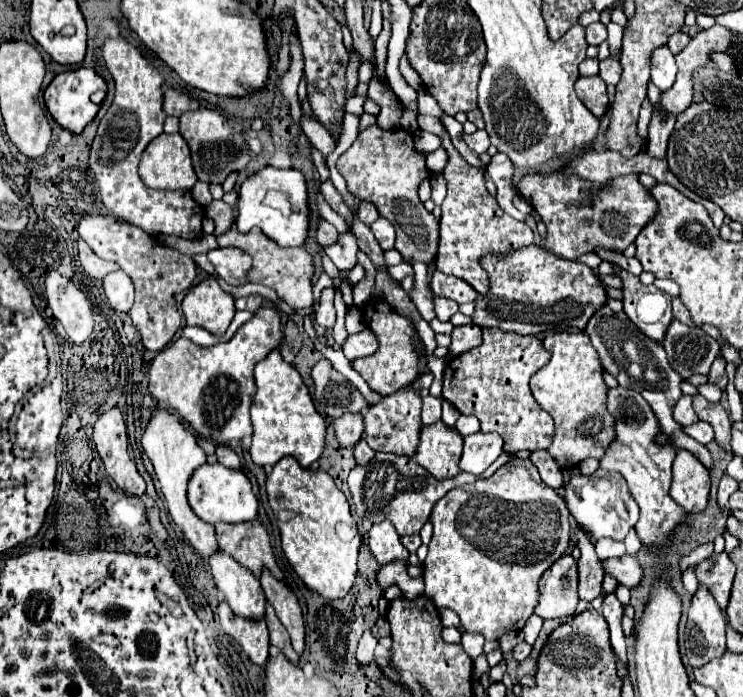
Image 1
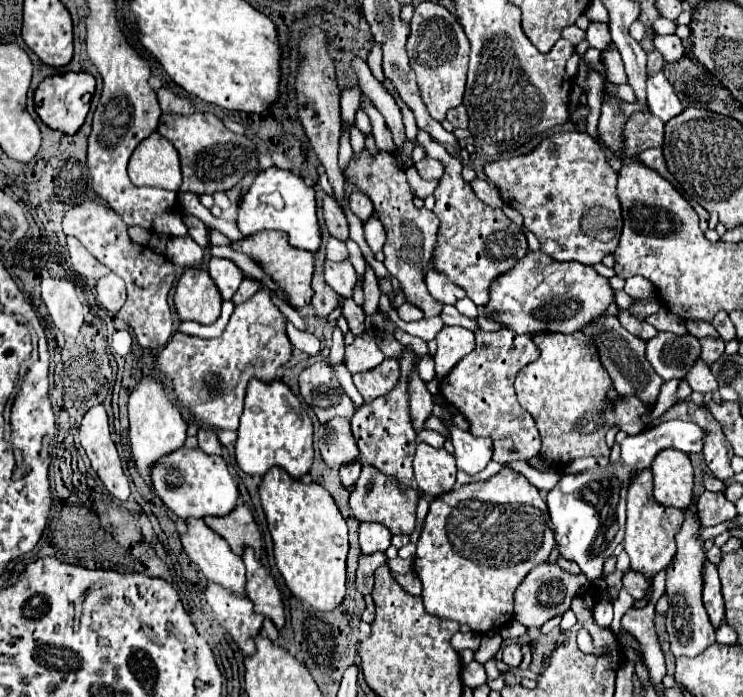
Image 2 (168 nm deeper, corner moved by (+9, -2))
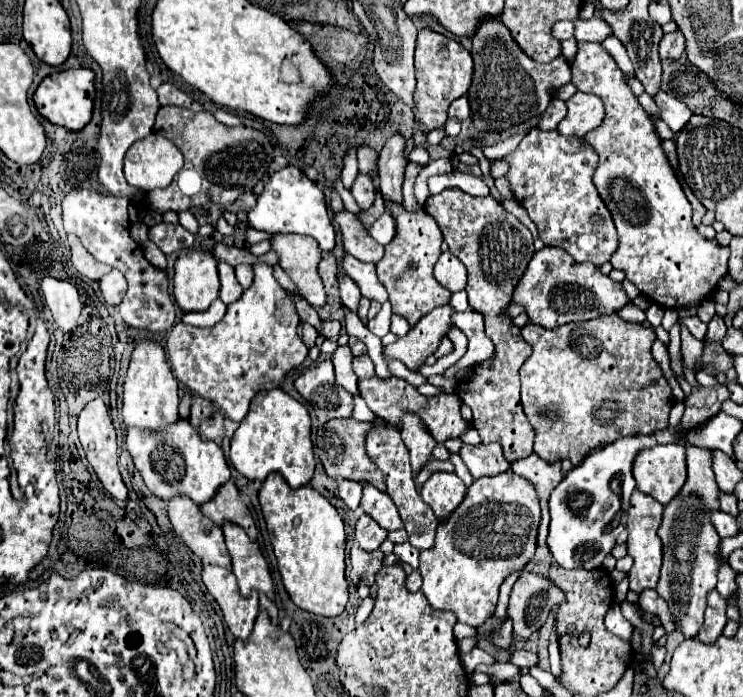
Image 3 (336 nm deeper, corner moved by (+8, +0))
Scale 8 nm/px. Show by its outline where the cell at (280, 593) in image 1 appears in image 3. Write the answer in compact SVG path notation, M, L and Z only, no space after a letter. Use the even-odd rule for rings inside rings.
M223 524L227 550L233 558L233 574L239 582L239 592L249 598L251 590L275 600L275 586L269 566L259 550L257 542L251 542L243 528L235 524Z

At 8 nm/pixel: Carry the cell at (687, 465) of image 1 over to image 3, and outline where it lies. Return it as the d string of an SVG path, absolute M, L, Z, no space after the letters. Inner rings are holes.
M659 444L645 448L633 464L633 476L641 492L647 492L661 504L669 504L687 480L685 446Z

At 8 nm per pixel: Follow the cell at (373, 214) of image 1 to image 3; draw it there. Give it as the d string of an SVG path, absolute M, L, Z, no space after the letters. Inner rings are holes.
M359 174L357 176L357 180L353 182L353 186L351 186L351 194L353 194L353 198L357 200L357 204L359 204L359 208L361 210L367 210L371 204L373 204L373 200L375 200L375 180L371 180L367 174Z

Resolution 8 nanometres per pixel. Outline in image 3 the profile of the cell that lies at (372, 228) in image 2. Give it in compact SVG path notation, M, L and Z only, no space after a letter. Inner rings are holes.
M385 212L381 218L377 218L373 222L373 226L369 228L369 236L373 240L377 240L379 244L383 244L383 246L393 240L393 236L395 236L395 224L393 224L389 212Z

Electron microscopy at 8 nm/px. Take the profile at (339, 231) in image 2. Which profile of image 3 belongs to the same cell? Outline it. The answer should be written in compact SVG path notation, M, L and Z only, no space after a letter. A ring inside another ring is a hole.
M347 210L333 212L333 220L339 224L343 246L351 256L363 262L379 262L383 258L383 246L371 240L369 232L363 230L363 224L355 218L355 214Z

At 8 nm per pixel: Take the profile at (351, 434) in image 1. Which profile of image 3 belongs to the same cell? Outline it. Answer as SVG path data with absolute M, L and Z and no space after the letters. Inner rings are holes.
M341 418L341 420L329 420L327 424L317 428L317 444L315 444L315 454L325 466L325 472L331 478L347 478L347 480L357 480L357 482L371 482L379 490L385 490L383 484L383 474L375 466L375 462L367 456L365 452L365 440L363 436L367 434L367 428L371 428L369 422L359 422L355 418Z

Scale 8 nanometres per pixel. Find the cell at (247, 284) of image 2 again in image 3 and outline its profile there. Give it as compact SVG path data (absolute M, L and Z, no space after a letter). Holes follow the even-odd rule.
M249 264L235 266L235 274L237 274L237 280L243 286L243 290L247 290L253 284L253 268Z

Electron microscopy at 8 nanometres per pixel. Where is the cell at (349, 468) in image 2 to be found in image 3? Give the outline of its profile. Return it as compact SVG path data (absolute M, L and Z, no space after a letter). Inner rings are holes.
M339 480L339 496L351 510L355 510L361 500L361 484L355 480Z

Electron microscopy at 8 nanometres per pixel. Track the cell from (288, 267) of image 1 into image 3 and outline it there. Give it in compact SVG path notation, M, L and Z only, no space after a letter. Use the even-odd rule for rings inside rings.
M273 234L271 250L277 252L279 266L287 272L303 298L311 306L323 306L327 296L317 274L317 264L323 258L323 252L315 240L301 234Z

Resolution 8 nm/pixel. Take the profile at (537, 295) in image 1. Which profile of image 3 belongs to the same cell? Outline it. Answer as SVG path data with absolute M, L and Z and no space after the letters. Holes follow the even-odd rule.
M545 246L535 252L525 274L517 282L511 300L511 304L521 304L525 308L531 324L539 324L543 328L557 328L561 324L585 322L603 314L613 314L627 302L629 298L619 282L601 274L593 264L577 264L563 248L553 246Z

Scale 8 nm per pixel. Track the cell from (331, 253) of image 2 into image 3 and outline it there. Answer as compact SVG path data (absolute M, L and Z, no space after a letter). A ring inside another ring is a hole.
M345 254L341 268L347 276L351 276L359 284L363 296L367 296L369 300L377 300L381 304L387 300L387 290L383 288L383 284L377 278L375 264L367 264L367 262L353 258L351 254Z

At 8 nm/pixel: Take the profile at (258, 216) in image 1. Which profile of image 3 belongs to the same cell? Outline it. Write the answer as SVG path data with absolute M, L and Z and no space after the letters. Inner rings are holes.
M285 166L283 170L275 172L269 178L269 182L265 184L265 190L257 196L255 208L249 212L249 226L253 226L255 230L269 232L269 234L295 232L295 234L311 236L317 240L323 252L331 252L335 246L335 230L327 212L325 196L315 186L315 182L309 180L295 166Z

